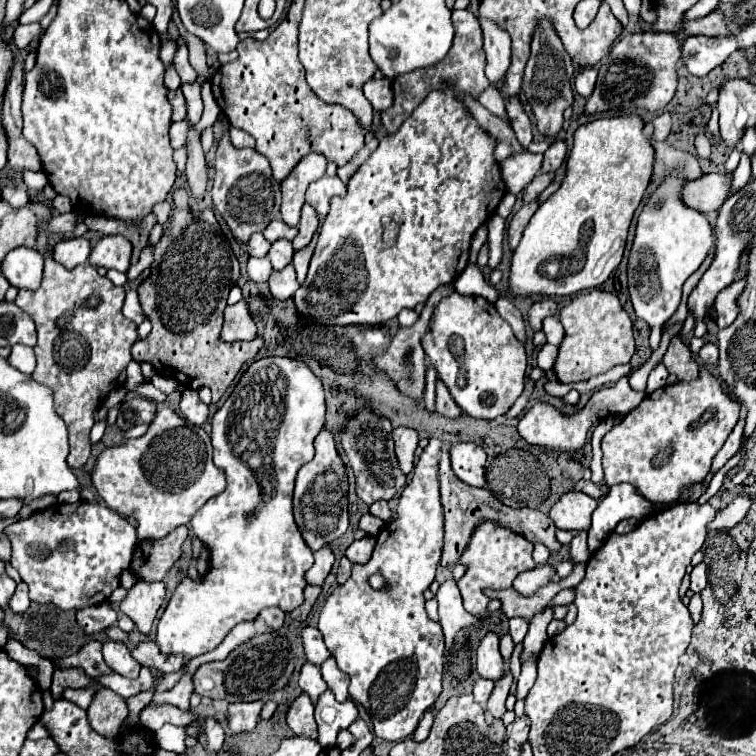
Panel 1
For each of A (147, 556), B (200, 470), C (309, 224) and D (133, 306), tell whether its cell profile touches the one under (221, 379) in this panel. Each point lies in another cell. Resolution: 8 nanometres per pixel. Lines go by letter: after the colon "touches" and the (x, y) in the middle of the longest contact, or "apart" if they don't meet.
A: apart
B: apart
C: apart
D: touches (140, 303)

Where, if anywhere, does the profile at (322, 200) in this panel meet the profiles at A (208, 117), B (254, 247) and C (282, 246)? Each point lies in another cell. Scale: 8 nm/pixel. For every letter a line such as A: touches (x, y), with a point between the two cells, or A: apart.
A: apart
B: apart
C: apart

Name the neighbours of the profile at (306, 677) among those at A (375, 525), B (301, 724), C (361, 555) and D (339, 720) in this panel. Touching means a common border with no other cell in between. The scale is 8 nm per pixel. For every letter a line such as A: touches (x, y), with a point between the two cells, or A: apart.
A: apart
B: touches (309, 697)
C: apart
D: touches (321, 695)

